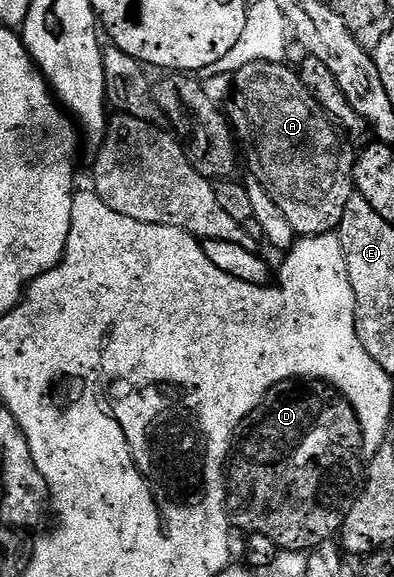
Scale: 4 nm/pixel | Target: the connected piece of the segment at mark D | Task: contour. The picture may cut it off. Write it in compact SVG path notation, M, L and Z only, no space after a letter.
M290 380L280 382L278 386L273 386L265 394L265 399L250 412L245 419L244 433L234 441L231 447L229 461L227 463L227 493L225 496L225 506L229 509L229 520L234 527L245 530L246 535L259 533L273 540L276 546L282 551L287 550L307 550L316 551L323 545L329 537L336 535L340 531L342 522L345 521L345 511L349 509L351 499L358 489L363 478L363 447L365 441L361 435L361 425L357 419L357 414L353 411L352 404L342 394L336 390L327 388L326 383L317 380L312 383L313 390L309 390L310 383L305 380Z

